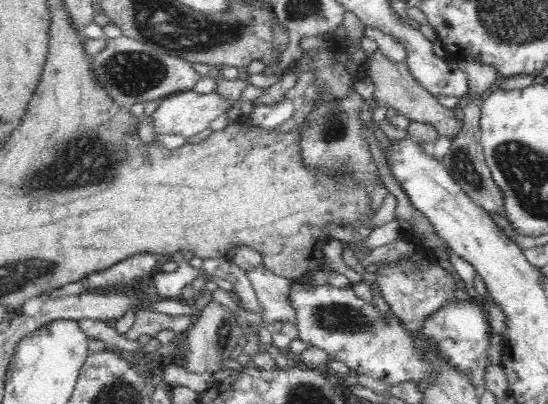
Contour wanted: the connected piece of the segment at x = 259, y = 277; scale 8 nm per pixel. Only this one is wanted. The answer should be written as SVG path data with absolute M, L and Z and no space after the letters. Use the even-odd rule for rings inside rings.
M264 264L255 266L246 271L247 277L252 283L253 289L261 306L264 308L263 322L261 325L266 327L272 335L272 345L278 347L281 351L287 349L288 345L294 339L298 338L296 326L295 310L291 306L290 285L293 280L271 273Z

